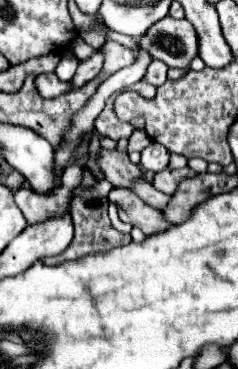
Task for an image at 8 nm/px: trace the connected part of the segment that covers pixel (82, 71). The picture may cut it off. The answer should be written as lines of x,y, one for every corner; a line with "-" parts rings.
96,50
90,58
82,60
80,66
78,66
78,70
76,70
76,74
74,74
74,78
72,78
74,88
80,88
80,86
84,86
88,80
92,80
92,78
100,72
102,62
104,62
104,54
102,54
100,50

